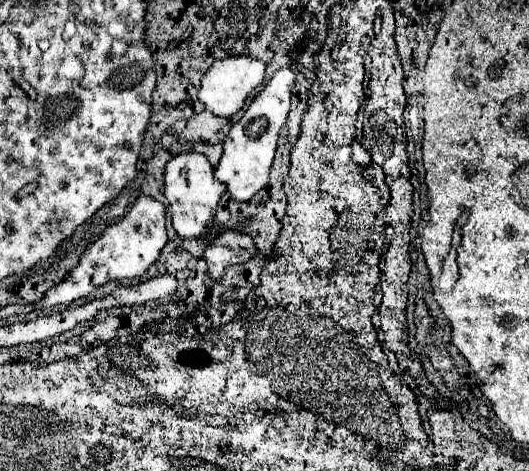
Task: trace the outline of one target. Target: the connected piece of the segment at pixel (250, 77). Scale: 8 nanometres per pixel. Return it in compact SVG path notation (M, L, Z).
M238 55L238 57L228 57L214 61L214 65L208 69L208 73L202 77L202 87L198 91L198 99L218 117L232 117L238 113L246 101L246 97L262 85L264 81L264 71L266 63L260 59L248 57L248 55Z

